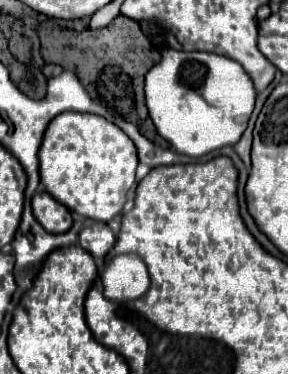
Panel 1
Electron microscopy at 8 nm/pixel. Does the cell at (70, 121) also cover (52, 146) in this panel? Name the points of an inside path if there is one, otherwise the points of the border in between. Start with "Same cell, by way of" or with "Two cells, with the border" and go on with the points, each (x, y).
Same cell, by way of (56, 131)

